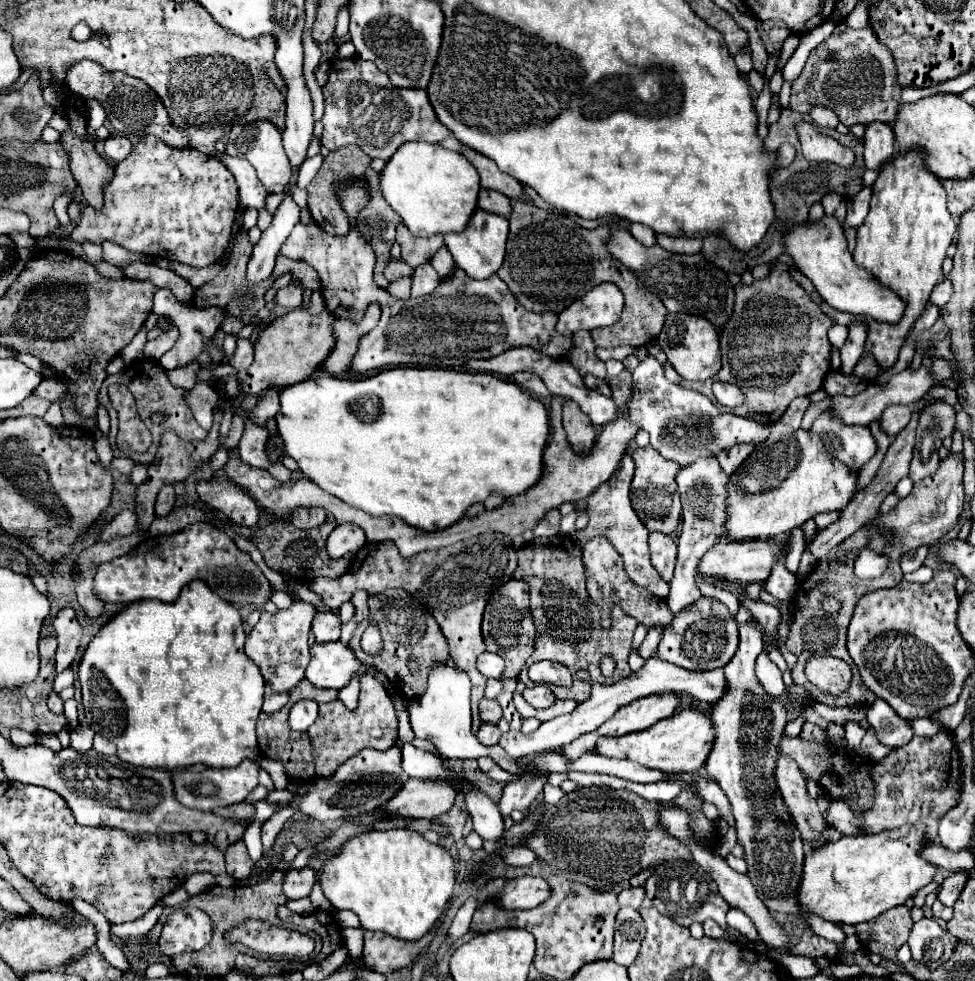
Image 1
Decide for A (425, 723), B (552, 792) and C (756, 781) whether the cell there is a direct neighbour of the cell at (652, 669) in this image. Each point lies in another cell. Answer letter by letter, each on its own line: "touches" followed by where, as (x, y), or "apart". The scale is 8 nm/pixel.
A: touches (507, 752)
B: apart
C: touches (726, 690)

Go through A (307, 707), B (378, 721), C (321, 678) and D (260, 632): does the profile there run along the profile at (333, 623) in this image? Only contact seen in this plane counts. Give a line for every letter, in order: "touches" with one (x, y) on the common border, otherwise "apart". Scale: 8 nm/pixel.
A: apart
B: apart
C: touches (327, 641)
D: touches (312, 621)

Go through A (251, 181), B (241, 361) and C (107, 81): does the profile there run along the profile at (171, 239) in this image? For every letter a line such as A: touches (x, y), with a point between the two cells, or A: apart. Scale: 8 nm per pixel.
A: touches (234, 179)
B: apart
C: touches (162, 141)

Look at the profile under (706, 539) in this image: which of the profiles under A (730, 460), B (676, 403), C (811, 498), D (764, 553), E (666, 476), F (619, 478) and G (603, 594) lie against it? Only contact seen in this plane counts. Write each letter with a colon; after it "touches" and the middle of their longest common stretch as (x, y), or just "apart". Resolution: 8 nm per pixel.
A: touches (721, 467)
B: touches (697, 459)
C: touches (726, 507)
D: touches (704, 552)
E: touches (679, 498)
F: touches (669, 588)
G: touches (668, 608)

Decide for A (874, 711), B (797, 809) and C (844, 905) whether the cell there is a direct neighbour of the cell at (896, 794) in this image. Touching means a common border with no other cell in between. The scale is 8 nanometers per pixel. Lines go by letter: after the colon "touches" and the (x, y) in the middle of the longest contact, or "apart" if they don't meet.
A: touches (904, 744)
B: touches (827, 824)
C: touches (878, 832)

